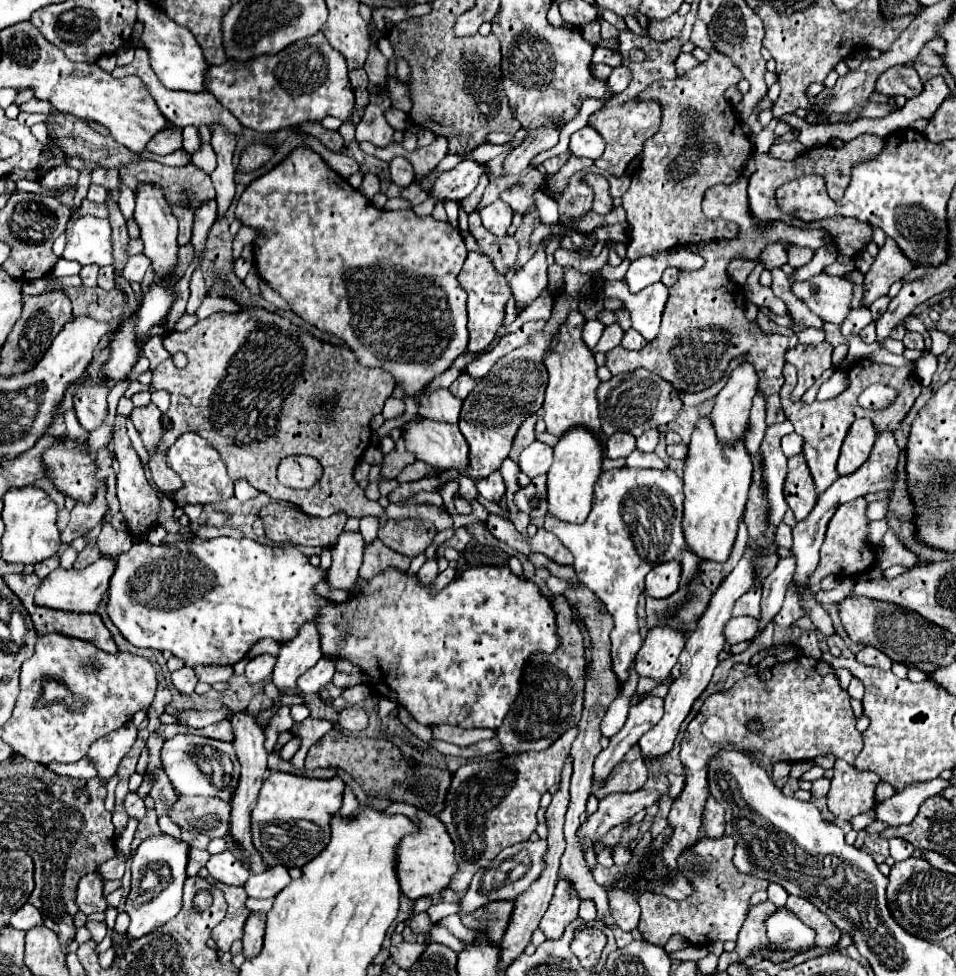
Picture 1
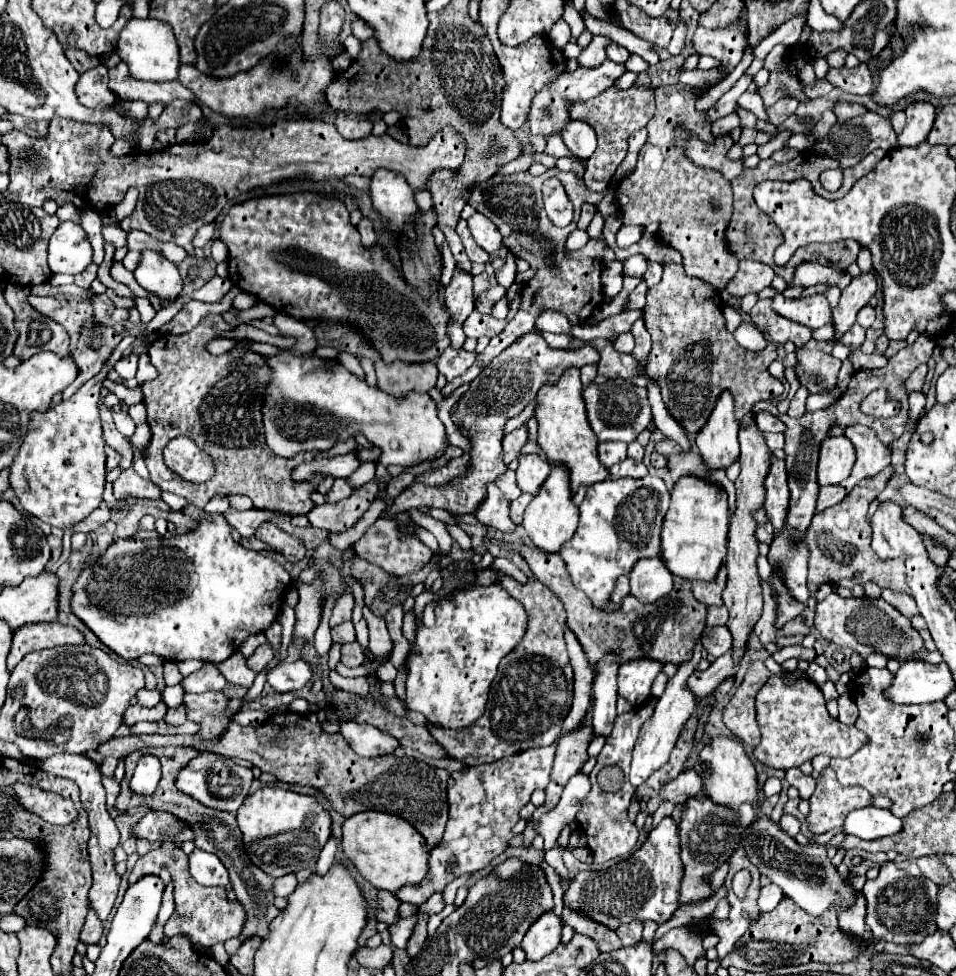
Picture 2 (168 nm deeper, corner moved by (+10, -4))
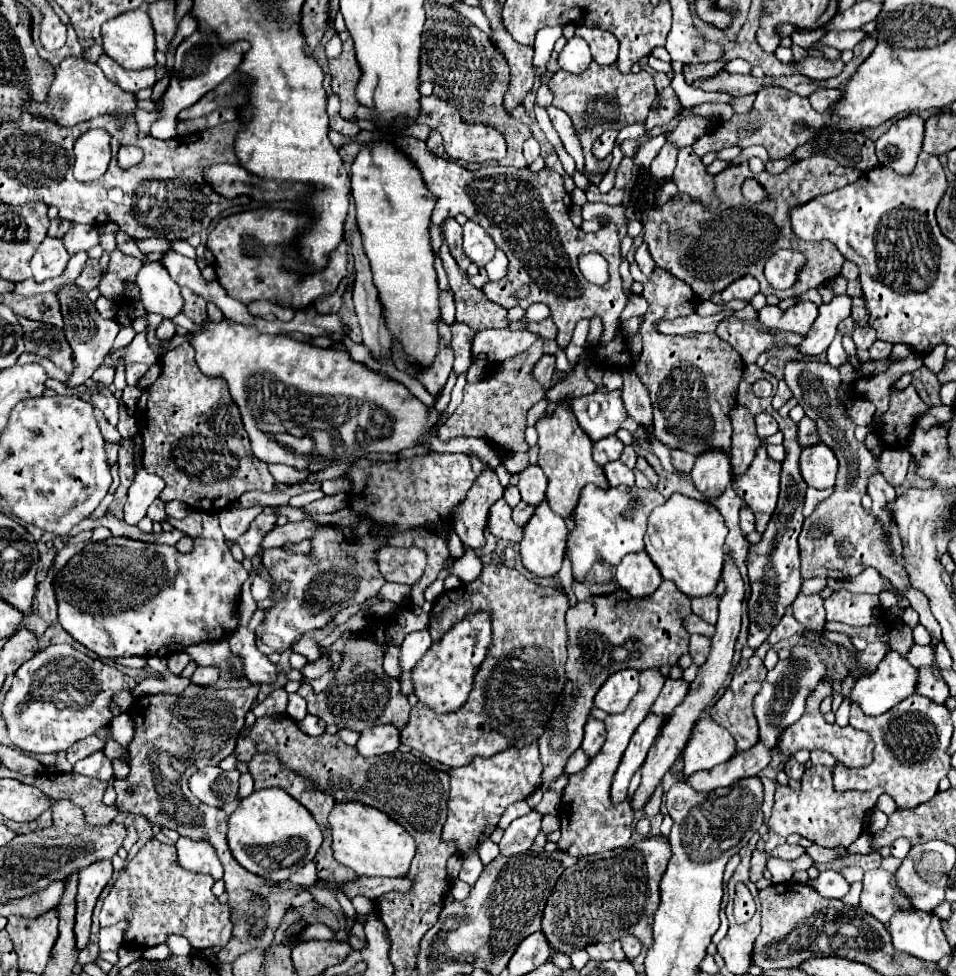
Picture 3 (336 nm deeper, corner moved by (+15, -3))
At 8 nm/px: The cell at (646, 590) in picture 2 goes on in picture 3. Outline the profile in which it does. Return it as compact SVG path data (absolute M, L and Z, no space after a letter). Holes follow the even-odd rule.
M646 552L628 554L616 568L616 582L634 598L650 596L662 584L660 570L652 564Z

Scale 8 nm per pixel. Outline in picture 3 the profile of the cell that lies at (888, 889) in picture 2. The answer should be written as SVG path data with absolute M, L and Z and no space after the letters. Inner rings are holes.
M884 868L868 870L864 874L860 908L866 914L880 920L884 926L890 926L890 920L892 920L894 912L914 910L912 902L908 902L906 894L902 890L898 890L894 894L894 882L896 882L894 874L884 870Z

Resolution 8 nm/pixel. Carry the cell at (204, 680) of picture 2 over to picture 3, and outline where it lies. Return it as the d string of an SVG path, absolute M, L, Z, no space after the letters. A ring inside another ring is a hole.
M198 666L196 672L192 674L192 684L198 684L198 686L212 686L218 682L218 668L202 668Z

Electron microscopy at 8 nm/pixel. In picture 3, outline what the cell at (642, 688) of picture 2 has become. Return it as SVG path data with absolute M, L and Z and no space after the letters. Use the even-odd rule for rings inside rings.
M624 668L622 672L612 674L598 690L598 694L594 698L594 706L602 708L610 714L624 712L640 688L638 674L640 672L636 668Z

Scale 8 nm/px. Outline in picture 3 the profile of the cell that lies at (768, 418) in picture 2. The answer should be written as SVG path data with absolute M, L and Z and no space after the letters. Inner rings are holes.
M762 412L756 416L756 428L758 428L758 436L766 438L766 436L772 436L778 432L778 422L770 414Z

